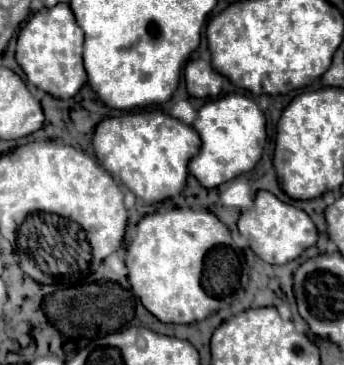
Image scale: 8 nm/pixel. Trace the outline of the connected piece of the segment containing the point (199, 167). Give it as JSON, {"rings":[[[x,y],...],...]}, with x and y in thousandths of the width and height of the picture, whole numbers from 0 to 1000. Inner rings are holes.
{"rings":[[[666,258],[631,274],[608,274],[584,290],[561,351],[584,373],[584,416],[555,433],[547,463],[590,515],[631,515],[637,504],[735,466],[765,422],[776,378],[770,318],[718,263]]]}

